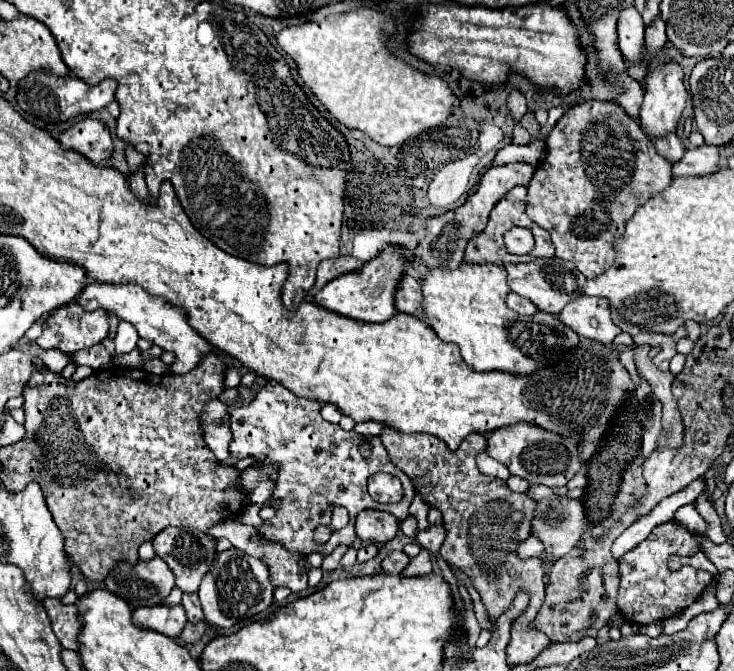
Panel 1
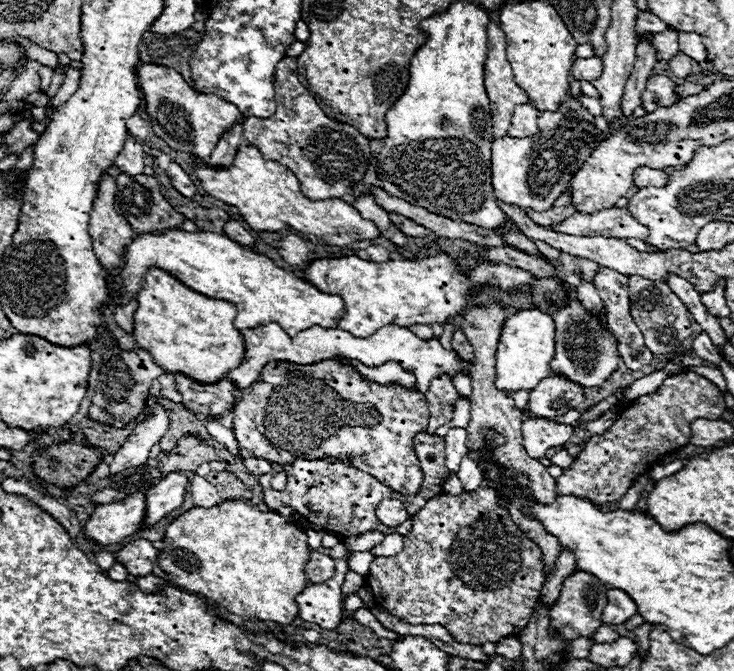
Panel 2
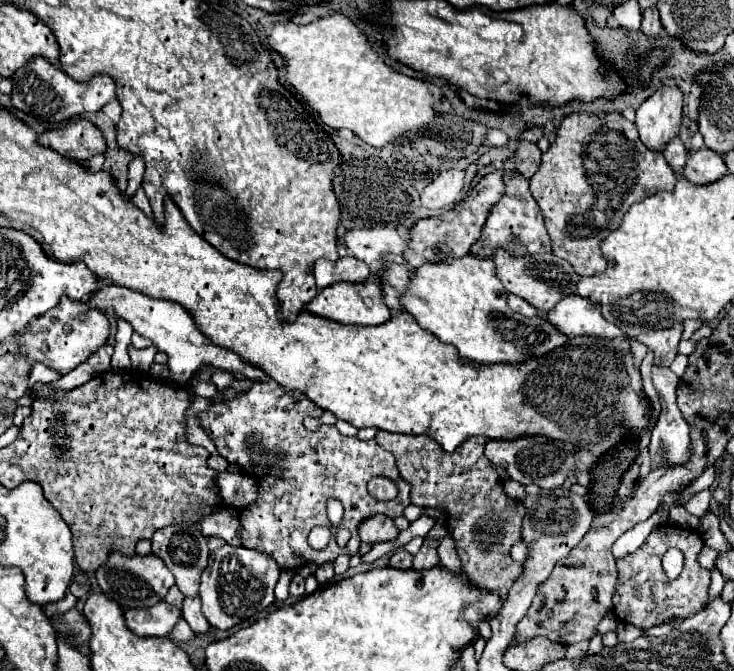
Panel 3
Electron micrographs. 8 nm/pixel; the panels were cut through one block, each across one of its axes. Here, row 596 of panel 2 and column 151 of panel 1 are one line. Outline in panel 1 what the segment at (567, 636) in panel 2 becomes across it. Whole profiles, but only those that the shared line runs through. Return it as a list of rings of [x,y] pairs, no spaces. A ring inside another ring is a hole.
[[[154,556],[148,562],[136,564],[118,562],[104,578],[106,590],[126,600],[132,608],[162,604],[174,586],[174,574],[166,562]]]

